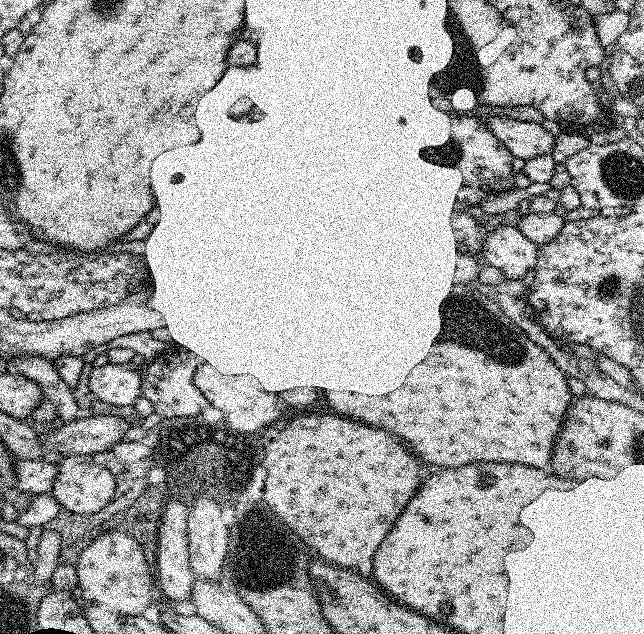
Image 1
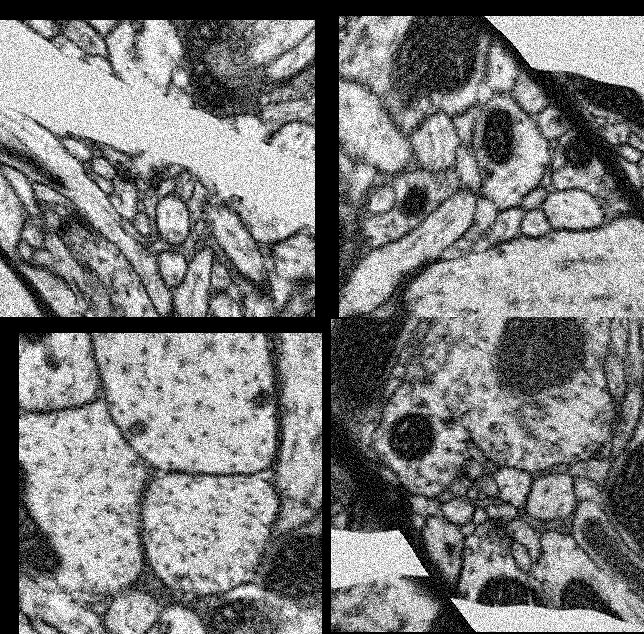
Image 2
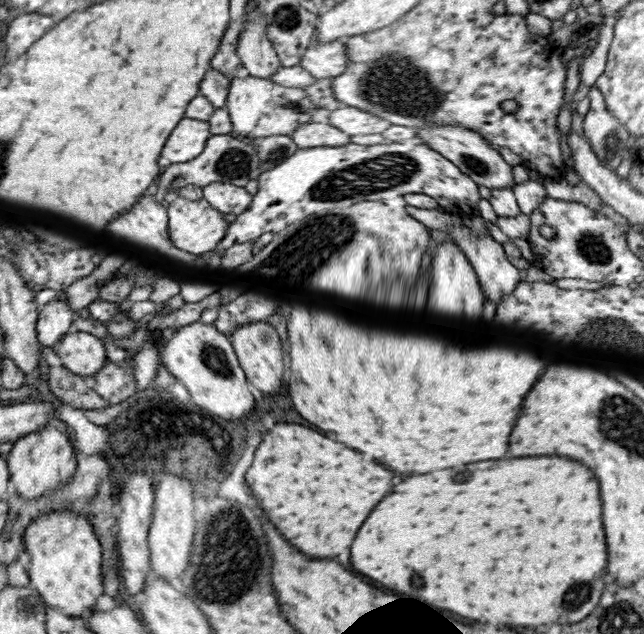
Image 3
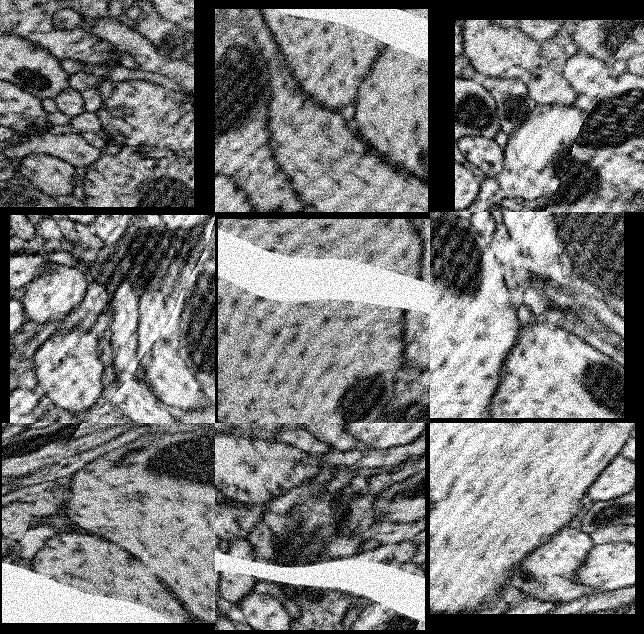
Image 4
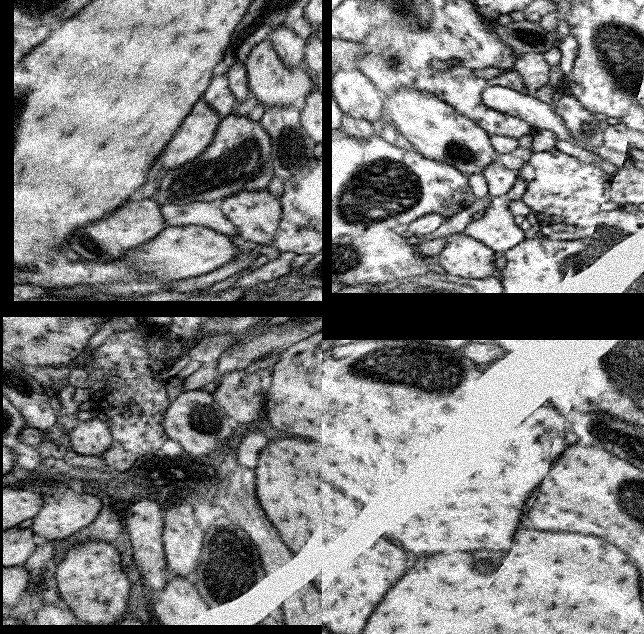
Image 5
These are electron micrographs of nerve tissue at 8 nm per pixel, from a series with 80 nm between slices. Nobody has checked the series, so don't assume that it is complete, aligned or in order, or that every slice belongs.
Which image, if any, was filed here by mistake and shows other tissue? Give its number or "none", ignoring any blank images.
none

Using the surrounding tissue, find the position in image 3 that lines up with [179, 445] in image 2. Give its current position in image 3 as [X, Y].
[417, 504]

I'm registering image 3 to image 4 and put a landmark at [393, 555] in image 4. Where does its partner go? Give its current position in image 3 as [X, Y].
[193, 310]

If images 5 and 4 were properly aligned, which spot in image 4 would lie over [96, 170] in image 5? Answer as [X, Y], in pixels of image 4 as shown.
[523, 508]

